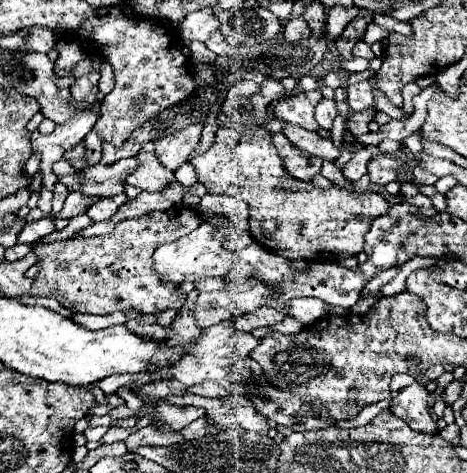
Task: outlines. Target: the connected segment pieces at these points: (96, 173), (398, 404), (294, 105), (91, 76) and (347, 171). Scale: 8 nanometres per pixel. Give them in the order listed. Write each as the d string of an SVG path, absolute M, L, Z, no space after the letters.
M121 159L113 165L95 165L83 169L83 193L111 197L125 191L125 177L139 167L137 159Z
M413 383L409 387L405 387L391 405L391 413L397 415L399 419L405 419L407 425L415 431L421 433L435 433L437 425L433 421L433 417L429 415L427 407L429 407L429 393L423 385Z
M307 91L307 93L297 93L293 97L281 99L273 103L270 109L276 118L301 125L309 131L317 131L319 125L315 121L315 105L321 99L323 95L319 91Z
M89 71L87 75L83 75L83 77L77 77L75 81L73 81L73 85L71 85L71 93L73 93L73 99L75 101L85 101L85 97L89 95L89 91L97 85L97 81L99 81L99 71Z
M367 149L355 151L353 157L351 157L351 161L345 165L343 175L345 175L349 181L361 179L361 177L367 173L367 163L369 163L371 157L373 157L373 155L371 155L371 151L367 151Z

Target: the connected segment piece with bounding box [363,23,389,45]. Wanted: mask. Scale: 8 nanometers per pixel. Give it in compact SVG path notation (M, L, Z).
M371 23L371 27L365 31L367 35L363 37L369 45L373 45L373 43L377 43L377 41L383 41L387 35L389 35L389 31L387 29L383 29L383 27L379 27L379 25L375 25L375 23Z

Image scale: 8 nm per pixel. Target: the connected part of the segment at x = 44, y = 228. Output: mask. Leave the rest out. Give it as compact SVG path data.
M43 217L39 221L33 221L33 223L27 223L25 229L19 233L19 243L29 243L29 245L35 245L37 241L41 241L43 237L51 235L55 231L55 223L53 219L49 217Z

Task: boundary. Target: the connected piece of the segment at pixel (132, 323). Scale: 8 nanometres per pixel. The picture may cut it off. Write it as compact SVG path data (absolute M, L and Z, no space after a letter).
M129 319L125 321L125 327L131 331L131 333L137 333L137 335L143 335L143 337L151 337L155 341L165 341L167 339L167 329L161 327L161 325L155 325L155 323L139 323L135 319Z

